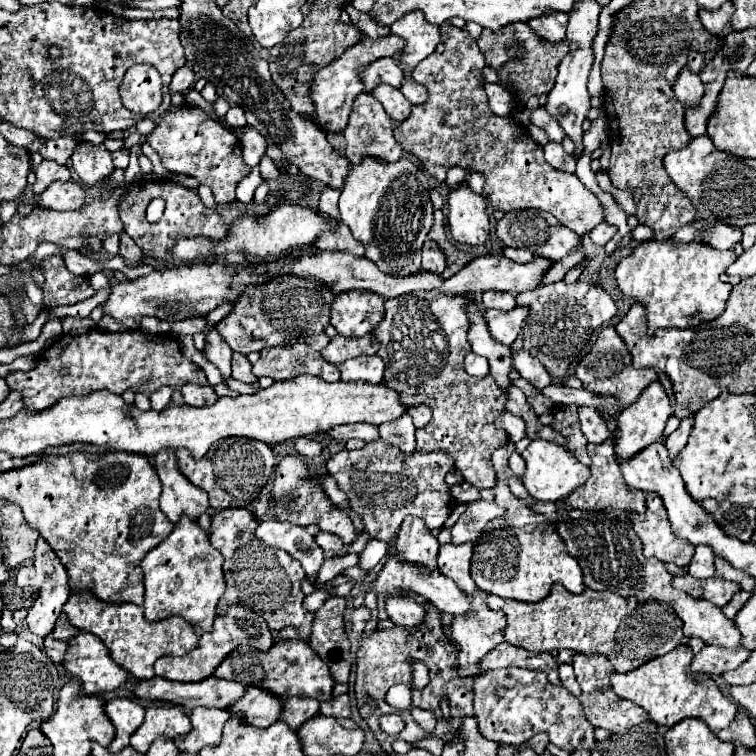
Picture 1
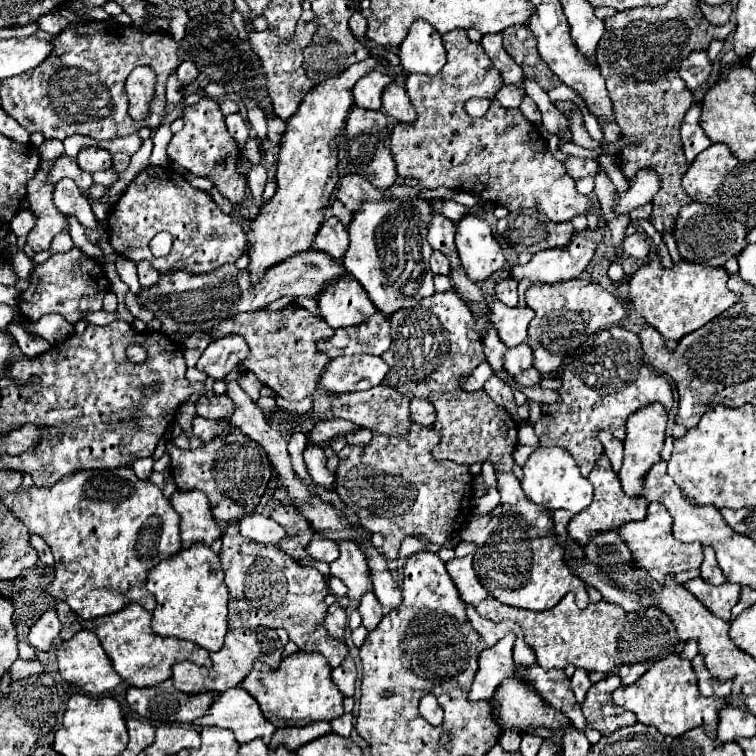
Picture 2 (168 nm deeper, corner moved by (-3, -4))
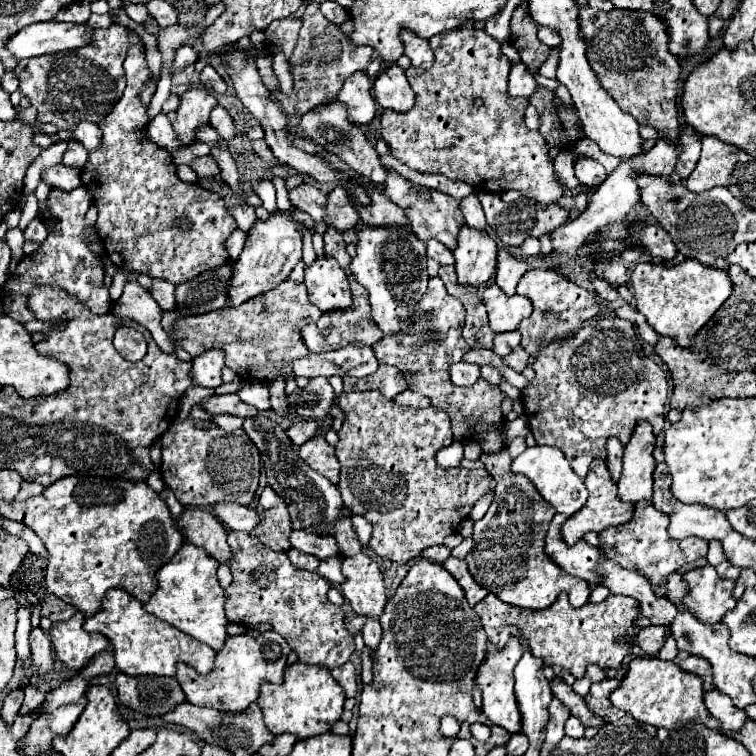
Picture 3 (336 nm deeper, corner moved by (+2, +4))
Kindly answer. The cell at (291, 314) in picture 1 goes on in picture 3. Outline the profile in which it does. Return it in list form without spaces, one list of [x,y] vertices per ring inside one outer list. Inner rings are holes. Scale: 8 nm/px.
[[[210,348],[192,360],[192,382],[196,386],[218,388],[222,384],[222,368],[224,368],[224,350]]]

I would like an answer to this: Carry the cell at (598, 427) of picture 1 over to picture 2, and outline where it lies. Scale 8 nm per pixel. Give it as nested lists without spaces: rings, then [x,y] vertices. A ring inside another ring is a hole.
[[[601,432],[599,440],[605,446],[605,456],[611,460],[613,472],[619,474],[621,464],[623,464],[623,442],[619,442],[617,438],[613,438],[609,432]]]

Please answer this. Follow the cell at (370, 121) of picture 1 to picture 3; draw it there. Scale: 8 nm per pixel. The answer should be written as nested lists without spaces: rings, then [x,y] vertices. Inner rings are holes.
[[[340,100],[332,104],[318,106],[304,114],[300,118],[300,128],[324,150],[330,154],[336,154],[340,160],[344,160],[352,170],[356,170],[360,176],[370,180],[372,184],[384,184],[386,182],[386,168],[380,164],[378,152],[376,152],[376,142],[378,142],[378,132],[374,130],[372,124],[350,124],[348,120],[348,106]]]

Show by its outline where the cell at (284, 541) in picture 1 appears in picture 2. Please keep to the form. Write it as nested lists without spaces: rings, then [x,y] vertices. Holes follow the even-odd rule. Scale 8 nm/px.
[[[251,514],[251,516],[241,518],[239,532],[241,536],[253,542],[261,542],[261,544],[277,544],[279,540],[285,538],[285,530],[263,514]]]

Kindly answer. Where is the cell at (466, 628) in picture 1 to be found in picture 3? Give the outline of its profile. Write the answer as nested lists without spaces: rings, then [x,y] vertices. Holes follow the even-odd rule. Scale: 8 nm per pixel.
[[[510,636],[506,646],[498,652],[492,652],[484,658],[484,662],[480,664],[478,672],[476,672],[476,688],[482,692],[482,712],[486,714],[486,718],[492,724],[498,724],[502,728],[506,728],[510,734],[520,732],[520,712],[516,708],[516,698],[514,698],[514,676],[512,670],[518,664],[520,656],[522,656],[522,644]]]

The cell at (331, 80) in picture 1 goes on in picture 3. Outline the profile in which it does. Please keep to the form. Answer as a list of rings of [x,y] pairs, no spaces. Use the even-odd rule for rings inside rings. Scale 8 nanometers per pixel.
[[[276,210],[268,220],[256,220],[252,230],[248,232],[246,246],[240,258],[232,268],[232,284],[230,284],[230,306],[242,304],[252,296],[264,294],[272,290],[276,284],[284,282],[292,268],[302,260],[302,222],[294,218],[292,212]]]

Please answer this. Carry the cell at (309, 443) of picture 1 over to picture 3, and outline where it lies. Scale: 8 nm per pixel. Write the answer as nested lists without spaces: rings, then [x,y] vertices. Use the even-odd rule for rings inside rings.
[[[316,436],[300,446],[300,458],[316,472],[326,476],[332,484],[338,484],[340,464],[336,460],[334,448],[328,446],[324,436]]]

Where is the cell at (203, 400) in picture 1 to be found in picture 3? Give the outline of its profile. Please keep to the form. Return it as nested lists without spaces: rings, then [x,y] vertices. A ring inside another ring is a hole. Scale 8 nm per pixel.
[[[214,394],[210,398],[204,398],[200,404],[208,414],[234,414],[240,418],[248,418],[258,412],[254,406],[242,402],[238,394],[224,394],[224,396]]]

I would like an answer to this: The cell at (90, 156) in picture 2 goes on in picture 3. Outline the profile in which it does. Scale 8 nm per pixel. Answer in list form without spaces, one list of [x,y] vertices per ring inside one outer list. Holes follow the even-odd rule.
[[[78,124],[78,128],[74,130],[74,140],[80,142],[88,152],[96,152],[100,148],[100,128],[96,124]]]

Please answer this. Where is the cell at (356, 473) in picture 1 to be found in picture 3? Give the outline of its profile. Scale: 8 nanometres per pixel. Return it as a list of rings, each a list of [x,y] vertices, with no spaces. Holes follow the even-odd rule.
[[[376,390],[342,392],[338,396],[338,406],[346,414],[342,430],[338,432],[340,442],[336,446],[336,458],[340,460],[338,490],[346,508],[352,514],[364,516],[374,526],[368,546],[380,558],[404,564],[418,558],[424,548],[442,544],[442,540],[456,532],[460,522],[468,518],[474,502],[488,490],[494,490],[496,482],[484,468],[468,470],[458,466],[444,470],[436,464],[434,454],[452,442],[450,418],[444,410],[436,406],[424,410],[400,406],[394,400],[386,400]]]

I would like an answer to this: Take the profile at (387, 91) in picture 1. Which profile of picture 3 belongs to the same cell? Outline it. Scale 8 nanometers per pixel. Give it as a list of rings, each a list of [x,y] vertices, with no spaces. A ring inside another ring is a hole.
[[[396,64],[384,68],[374,82],[374,98],[382,108],[408,112],[414,104],[414,92],[406,80],[404,68]]]

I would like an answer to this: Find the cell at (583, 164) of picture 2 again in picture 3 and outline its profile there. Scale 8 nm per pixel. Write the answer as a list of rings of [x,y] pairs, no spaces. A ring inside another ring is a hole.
[[[578,158],[574,162],[574,174],[584,186],[598,186],[608,176],[604,166],[592,158]]]

